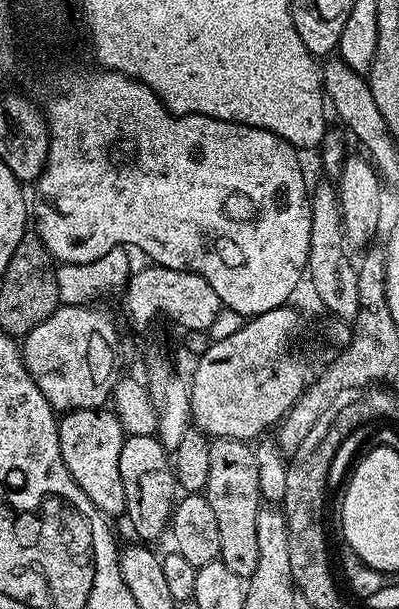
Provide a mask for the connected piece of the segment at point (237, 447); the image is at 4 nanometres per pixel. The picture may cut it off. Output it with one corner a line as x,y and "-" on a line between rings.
217,438
212,441
205,493
213,507
213,516
217,516
217,529
221,531
219,558
230,571
246,580
251,577
253,568
257,568
257,516
261,499
255,451
244,439

